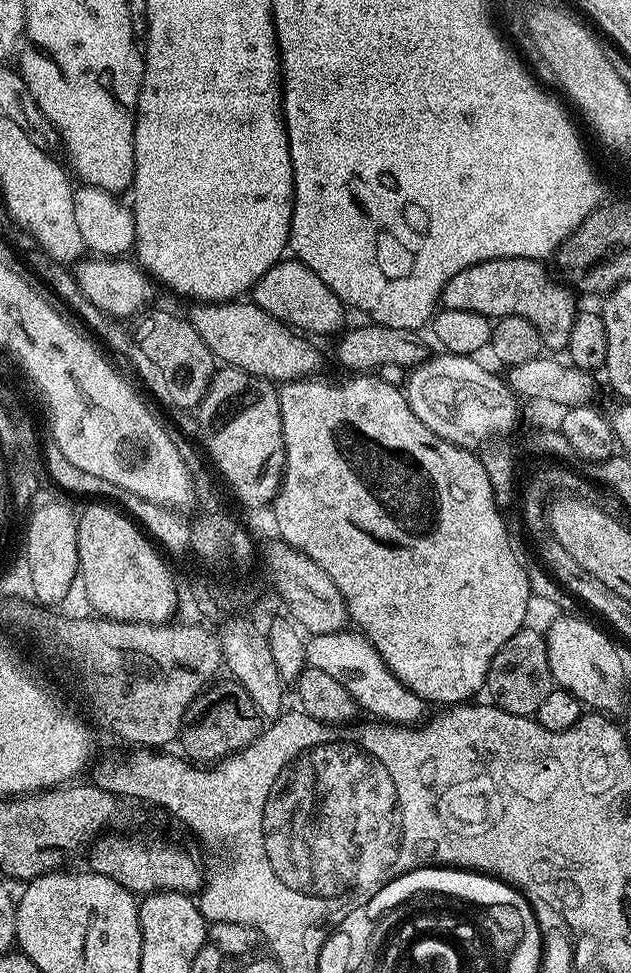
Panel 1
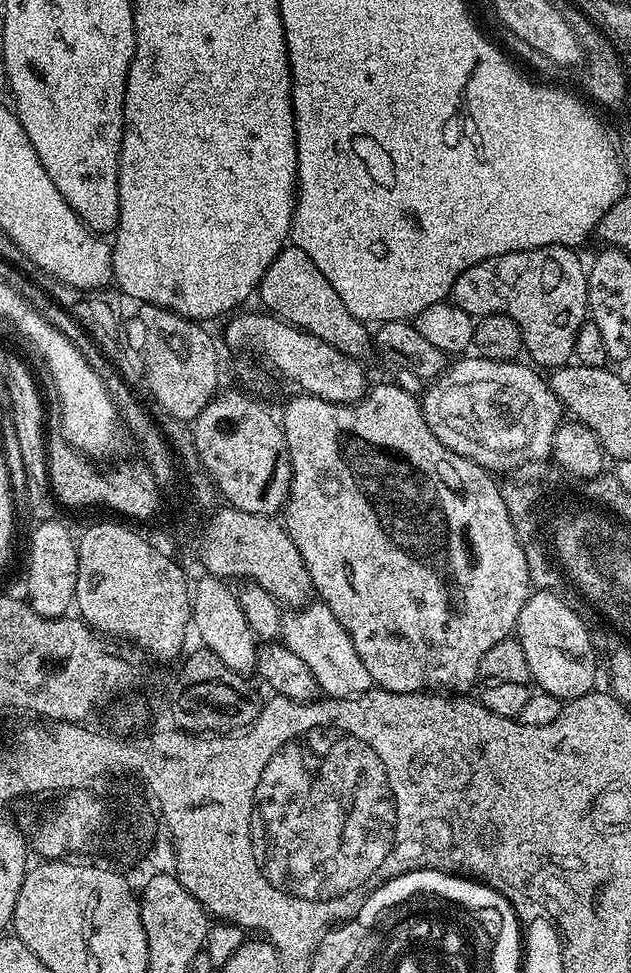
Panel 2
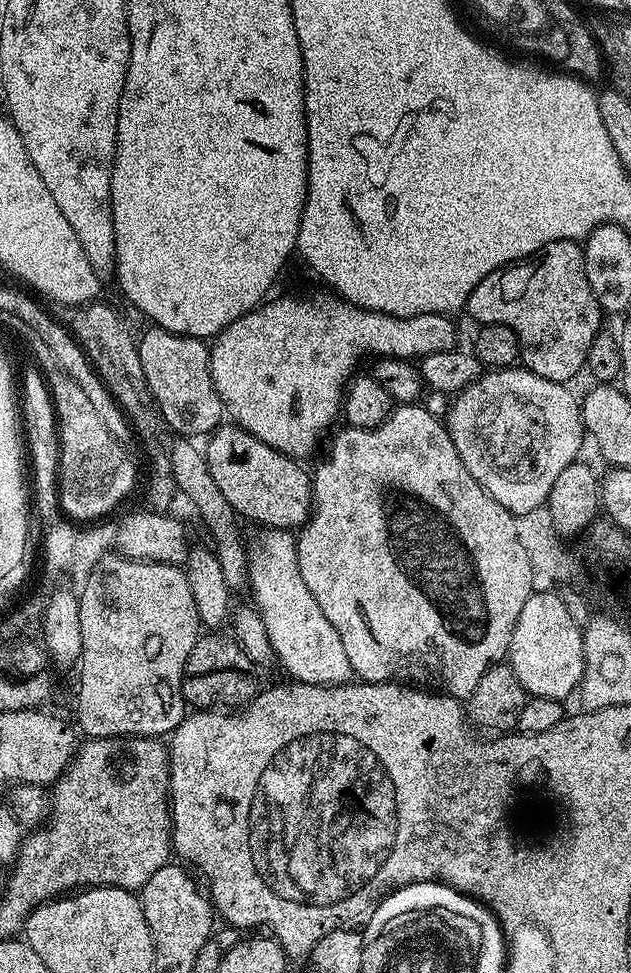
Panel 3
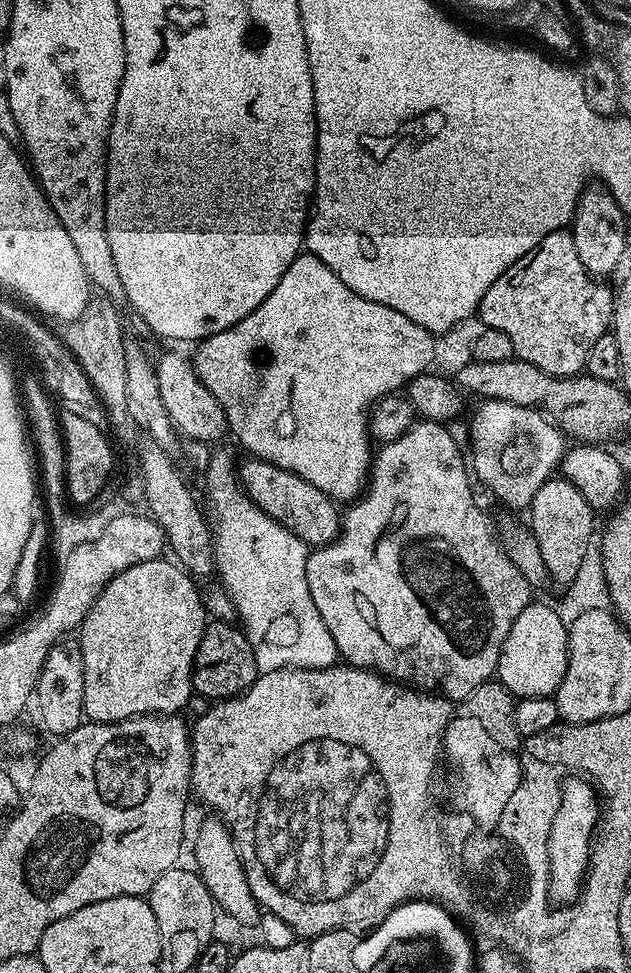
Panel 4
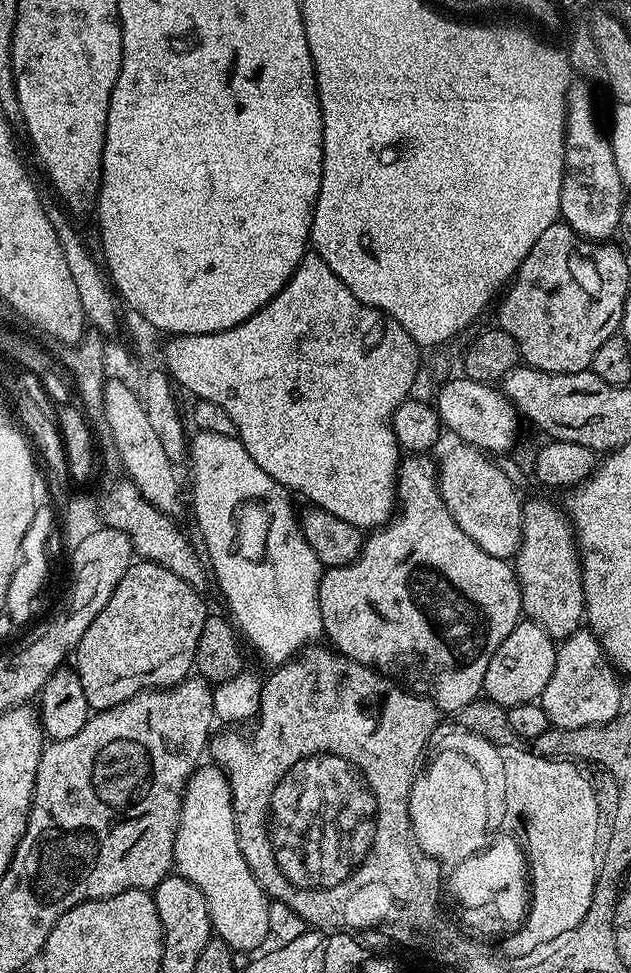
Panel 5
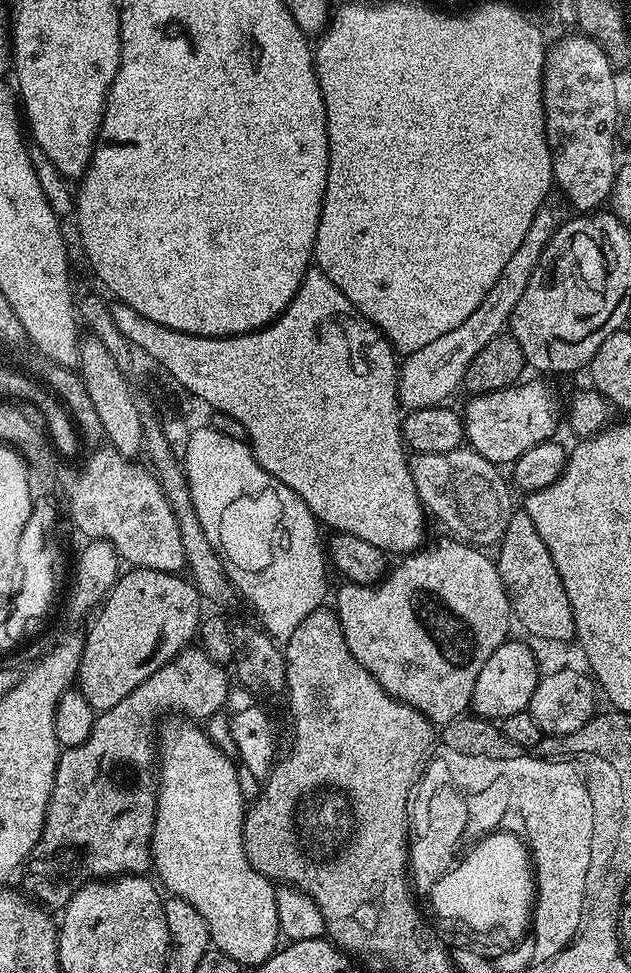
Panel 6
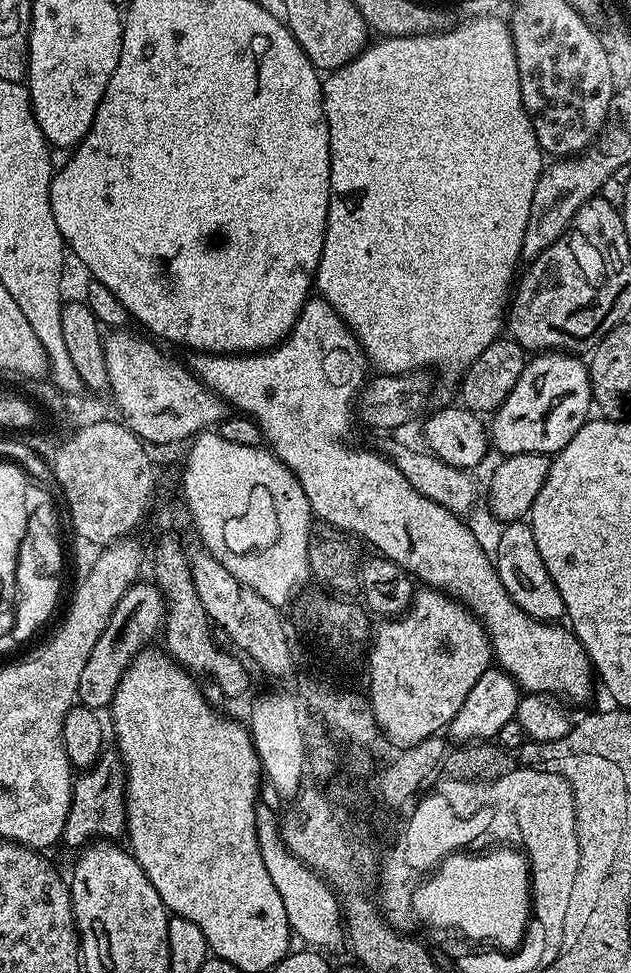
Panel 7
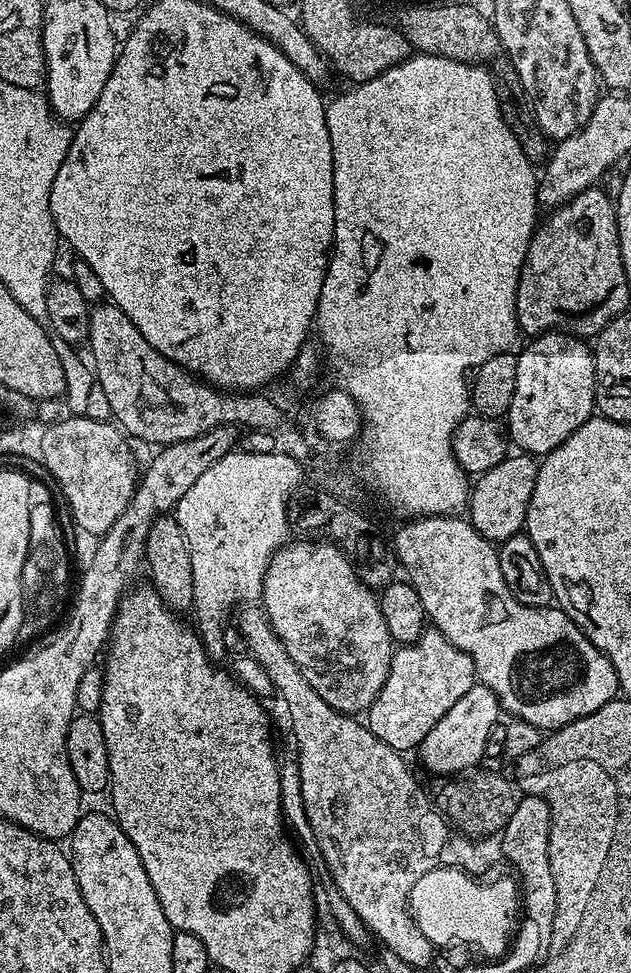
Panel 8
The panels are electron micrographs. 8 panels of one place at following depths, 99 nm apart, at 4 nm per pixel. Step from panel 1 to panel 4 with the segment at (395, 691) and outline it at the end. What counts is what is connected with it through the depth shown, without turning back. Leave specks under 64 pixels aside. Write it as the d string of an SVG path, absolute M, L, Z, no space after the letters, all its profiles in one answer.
M213 451L208 457L206 476L206 508L210 513L210 527L214 533L214 568L218 573L219 583L224 585L230 598L234 598L242 631L254 650L257 673L283 668L331 668L338 660L334 638L330 638L330 630L326 630L326 622L322 622L322 614L318 614L318 606L314 606L314 598L310 598L310 586L306 586L309 545L286 530L286 526L274 522L270 514L257 506L242 487L237 461L232 461L230 453Z

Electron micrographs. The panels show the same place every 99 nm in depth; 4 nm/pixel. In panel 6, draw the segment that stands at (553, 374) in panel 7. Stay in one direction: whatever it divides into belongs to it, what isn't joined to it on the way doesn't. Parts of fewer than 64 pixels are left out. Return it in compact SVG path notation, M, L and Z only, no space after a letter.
M536 378L540 380L528 380L525 379L523 382L517 382L512 385L511 388L503 388L502 390L498 390L497 392L482 392L471 397L472 401L469 402L465 408L462 408L462 419L464 421L464 434L466 437L467 447L476 451L478 454L482 456L482 458L488 459L492 464L497 466L511 466L515 464L516 459L522 454L526 454L526 450L530 450L534 446L538 446L541 444L543 440L551 440L557 434L556 427L559 424L562 424L562 400L560 404L560 400L556 397L556 392L551 388L550 385L547 384L547 379L544 378Z

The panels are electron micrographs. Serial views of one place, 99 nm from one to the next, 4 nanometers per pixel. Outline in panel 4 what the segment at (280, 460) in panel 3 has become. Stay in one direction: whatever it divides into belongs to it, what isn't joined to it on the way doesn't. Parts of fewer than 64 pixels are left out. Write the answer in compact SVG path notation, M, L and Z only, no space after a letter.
M248 458L245 464L241 463L238 468L242 477L243 487L249 496L255 500L257 506L274 522L286 526L299 540L312 548L320 548L336 539L342 523L342 512L337 501L331 500L318 486L310 486L306 478L298 478L298 474L290 474L290 470L282 470L265 460Z

